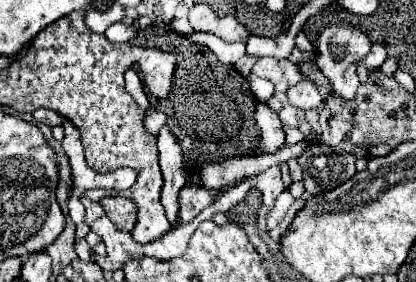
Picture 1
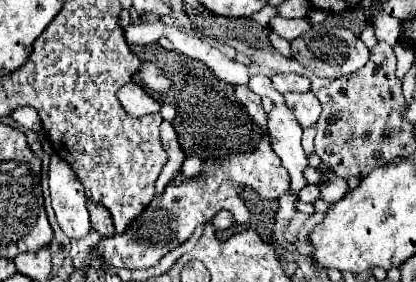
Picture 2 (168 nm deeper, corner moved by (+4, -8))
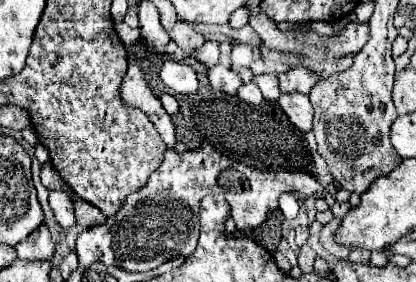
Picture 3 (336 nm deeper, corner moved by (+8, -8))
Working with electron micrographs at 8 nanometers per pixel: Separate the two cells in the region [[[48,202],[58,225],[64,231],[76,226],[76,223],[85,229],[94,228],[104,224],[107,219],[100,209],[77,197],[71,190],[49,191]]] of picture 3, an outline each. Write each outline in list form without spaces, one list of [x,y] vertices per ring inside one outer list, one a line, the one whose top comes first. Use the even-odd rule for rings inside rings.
[[[51,190],[49,191],[48,202],[58,225],[64,230],[76,226],[76,216],[74,211],[74,193],[71,190]]]
[[[75,194],[73,195],[73,200],[76,222],[79,226],[90,229],[104,224],[107,216],[104,216],[100,209],[96,208],[93,204],[90,204],[90,202],[86,202],[86,200],[77,197]]]

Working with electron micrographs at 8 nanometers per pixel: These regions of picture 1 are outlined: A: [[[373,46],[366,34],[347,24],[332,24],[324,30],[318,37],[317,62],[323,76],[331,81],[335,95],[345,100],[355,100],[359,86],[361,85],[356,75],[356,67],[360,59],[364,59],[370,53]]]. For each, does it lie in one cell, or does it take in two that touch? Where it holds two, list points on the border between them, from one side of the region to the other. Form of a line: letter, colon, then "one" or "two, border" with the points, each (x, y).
A: one

